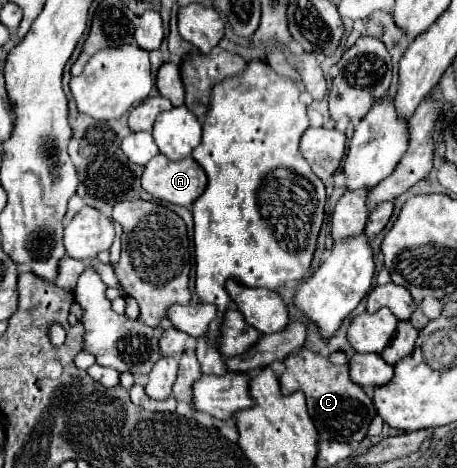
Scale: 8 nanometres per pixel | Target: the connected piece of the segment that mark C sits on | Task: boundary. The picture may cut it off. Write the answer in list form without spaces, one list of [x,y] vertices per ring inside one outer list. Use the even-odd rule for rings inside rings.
[[[302,349],[300,353],[290,355],[286,361],[286,371],[280,377],[282,393],[304,391],[308,415],[316,425],[320,439],[360,443],[366,437],[370,421],[376,417],[376,407],[366,391],[352,383],[348,377],[348,365],[334,365],[330,357]]]

